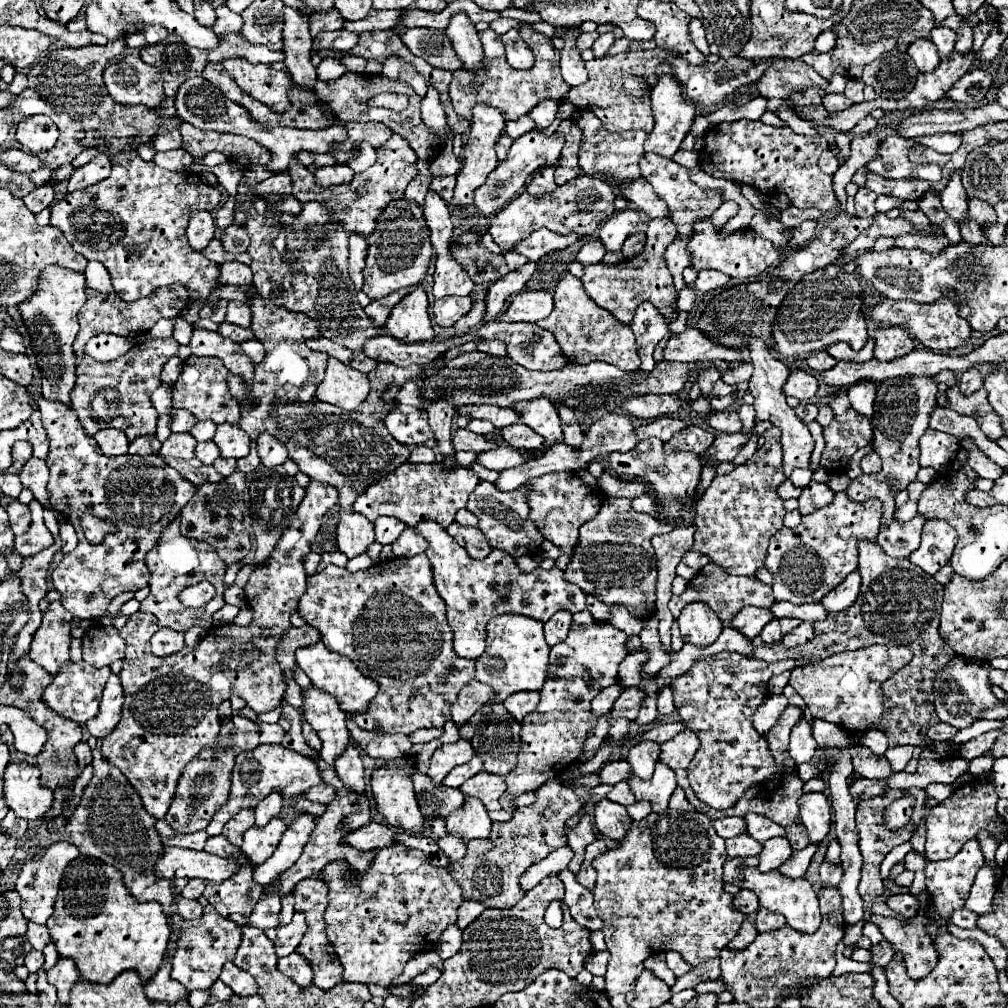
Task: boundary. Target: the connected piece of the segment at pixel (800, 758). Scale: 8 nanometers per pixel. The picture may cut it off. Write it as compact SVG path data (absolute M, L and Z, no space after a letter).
M801 718L801 722L791 730L791 744L789 744L789 756L799 766L803 762L809 762L817 750L817 742L813 740L813 728L809 718Z

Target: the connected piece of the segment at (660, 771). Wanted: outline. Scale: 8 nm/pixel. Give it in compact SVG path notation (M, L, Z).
M657 762L651 780L631 778L629 786L637 800L647 800L647 802L651 802L653 812L661 812L667 808L669 798L671 798L673 790L677 788L677 782L675 782L673 770L669 766Z

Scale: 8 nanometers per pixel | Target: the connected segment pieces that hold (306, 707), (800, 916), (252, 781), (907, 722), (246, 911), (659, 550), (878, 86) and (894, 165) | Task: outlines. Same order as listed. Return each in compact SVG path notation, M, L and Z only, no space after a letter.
M319 688L305 690L303 696L303 718L313 726L323 742L319 756L325 764L333 766L351 742L349 730L345 726L345 714L339 710L339 704L333 700L333 696L321 692Z
M755 856L755 858L727 858L727 862L725 862L725 882L737 884L739 888L753 890L763 908L783 914L787 924L793 926L799 932L815 932L821 926L817 894L805 878L791 880L791 878L781 876L779 870L771 870L771 872L763 874L763 872L757 870L757 856Z
M261 744L255 750L241 752L237 756L233 774L231 774L231 792L229 800L216 812L206 828L208 836L217 836L222 833L223 826L237 814L241 808L255 808L259 800L263 800L271 792L281 792L285 796L285 804L289 806L297 794L303 794L311 786L323 784L321 772L317 768L315 758L305 758L295 750L287 750L279 744Z
M859 542L859 574L863 578L863 586L859 592L857 602L845 610L845 612L837 612L837 614L829 614L825 620L821 622L813 622L815 628L815 636L813 640L795 646L795 648L783 648L779 644L763 644L757 646L751 654L751 658L757 660L767 660L767 662L777 662L777 660L785 660L785 658L815 658L815 662L827 658L829 654L837 654L843 650L855 650L857 648L857 634L863 634L863 642L865 644L903 644L909 646L913 650L913 658L909 662L909 666L897 670L891 680L887 680L883 684L883 694L885 694L885 714L881 716L881 726L877 730L883 730L889 736L889 746L901 746L901 744L913 744L913 746L929 746L931 740L923 736L921 726L927 726L931 720L931 714L935 712L933 708L933 682L937 678L937 674L941 674L941 670L945 670L949 666L949 662L953 662L953 658L957 656L953 652L951 646L947 646L937 628L939 628L939 612L941 612L941 600L943 600L943 586L935 582L933 576L925 574L921 568L913 566L907 558L893 558L887 556L879 544L875 542Z
M243 866L241 870L221 883L205 881L203 896L215 910L235 920L237 924L245 924L253 906L259 902L263 888L253 882L253 869L251 866Z
M679 526L671 530L669 534L659 534L651 540L657 556L657 612L655 616L659 618L659 626L671 628L673 624L673 614L667 608L667 602L671 600L671 582L675 578L675 568L685 556L687 550L691 550L693 544L693 534L695 526Z
M897 50L883 54L863 68L861 80L883 98L903 98L915 84L917 66L909 54Z
M897 134L885 138L879 146L879 160L869 162L869 170L883 176L883 178L919 178L937 182L941 180L941 168L937 164L915 164L909 162L907 152L913 140L905 140Z

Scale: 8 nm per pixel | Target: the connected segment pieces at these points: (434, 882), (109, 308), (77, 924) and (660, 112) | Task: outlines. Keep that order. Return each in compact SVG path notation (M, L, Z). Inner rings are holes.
M401 844L397 848L387 848L387 854L385 850L383 854L377 850L371 868L365 874L359 874L359 880L351 886L343 878L345 870L347 862L337 860L329 862L329 866L317 875L329 886L329 906L325 916L329 942L345 968L343 978L347 982L389 988L389 984L403 972L407 960L417 952L435 948L441 932L457 920L457 908L463 902L461 888L445 868L427 864L421 850L411 850ZM399 852L403 852L411 862L403 872L395 868L393 860L397 856L391 856Z
M181 284L157 288L151 296L141 298L137 302L125 302L117 294L101 294L101 292L91 290L91 288L87 288L85 294L87 294L87 302L79 310L81 330L79 330L79 334L75 338L75 344L73 344L73 350L75 350L75 354L77 354L79 360L83 356L83 346L95 334L111 332L111 334L125 336L125 338L137 336L137 334L149 332L151 326L157 324L157 320L161 320L161 318L175 318L175 316L179 316L187 308L187 290Z
M77 856L63 872L59 896L53 908L55 908L53 916L47 920L53 944L59 956L75 960L81 978L87 982L109 984L117 974L125 970L139 972L139 976L147 982L155 974L165 956L165 948L171 938L171 928L169 928L169 918L165 918L163 914L163 906L159 902L137 902L129 894L129 888L125 886L119 870L101 860Z
M663 62L657 68L657 86L653 86L651 90L651 106L653 106L653 118L655 118L655 128L649 134L649 138L645 140L645 152L653 152L659 154L661 158L673 158L673 154L679 150L683 138L689 134L691 122L697 114L693 102L689 102L683 92L681 92L681 82L677 82L677 78L673 78L673 68L669 66L669 62Z

